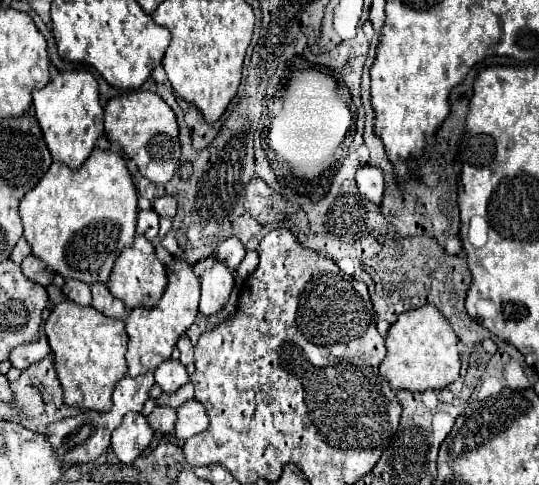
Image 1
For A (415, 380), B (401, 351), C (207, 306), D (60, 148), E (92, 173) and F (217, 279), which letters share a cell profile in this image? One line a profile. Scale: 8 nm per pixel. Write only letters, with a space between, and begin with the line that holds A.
A B
C F
D
E

